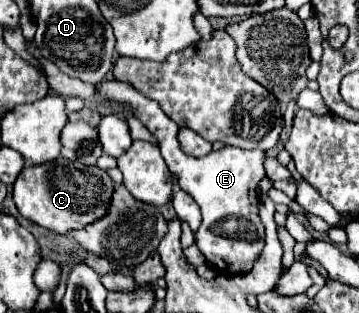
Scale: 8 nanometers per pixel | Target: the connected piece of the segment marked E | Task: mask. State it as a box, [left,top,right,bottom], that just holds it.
[98,81,266,275]

